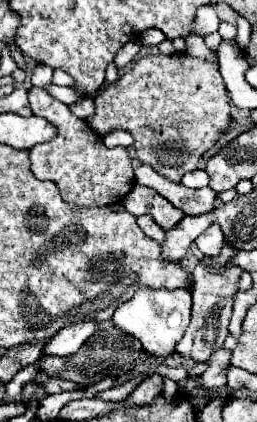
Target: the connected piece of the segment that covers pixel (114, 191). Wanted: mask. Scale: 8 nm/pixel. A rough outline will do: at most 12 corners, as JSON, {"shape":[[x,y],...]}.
{"shape":[[46,92],[32,112],[58,136],[30,170],[72,206],[108,206],[134,186],[126,148],[106,148]]}

